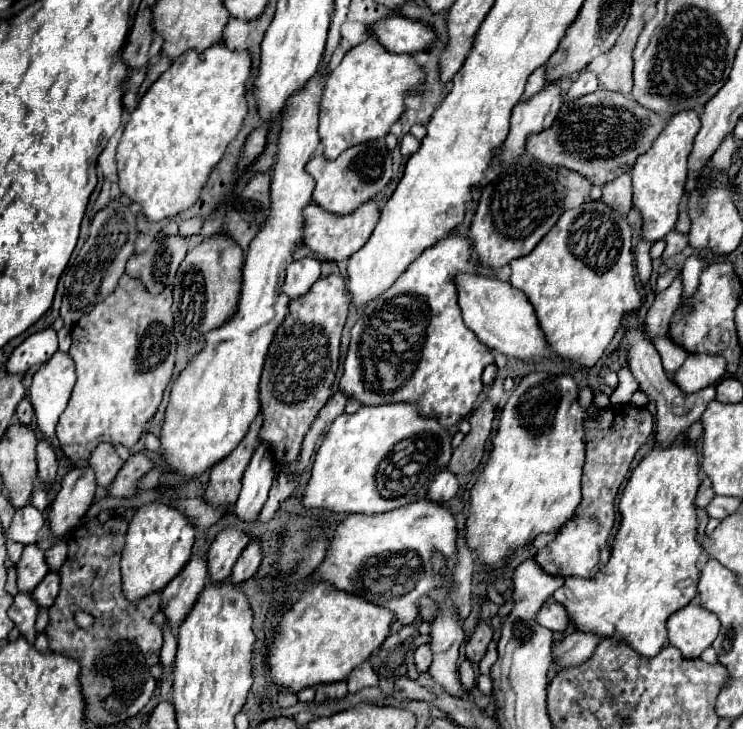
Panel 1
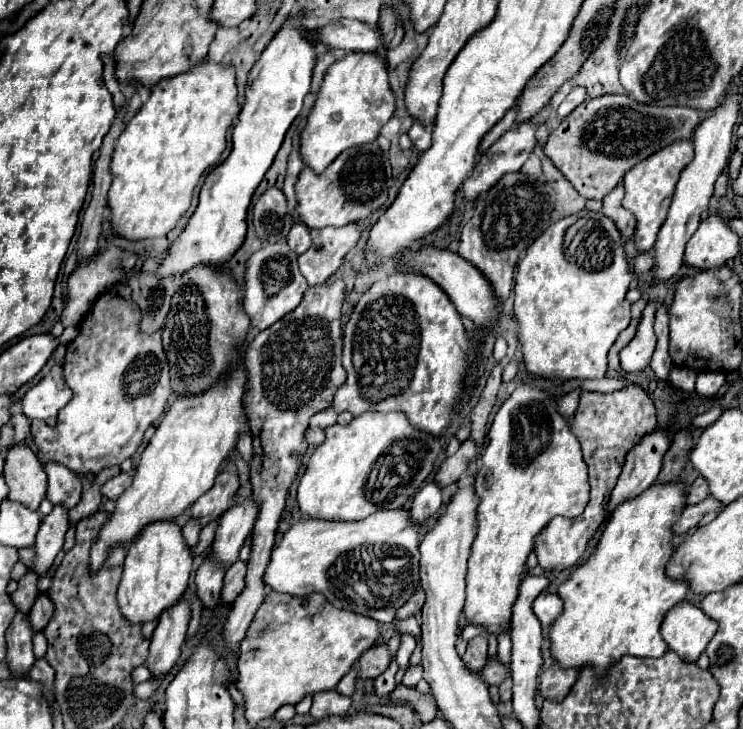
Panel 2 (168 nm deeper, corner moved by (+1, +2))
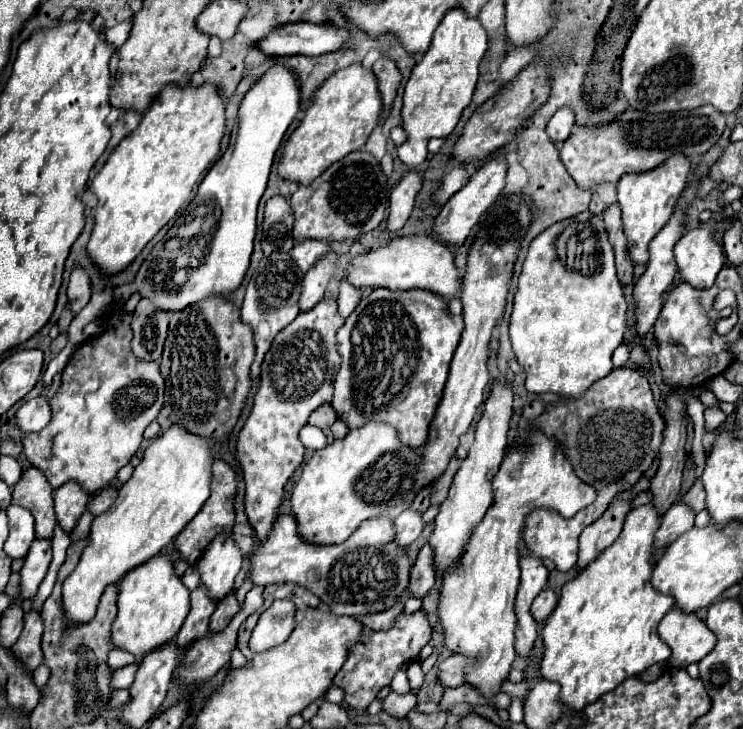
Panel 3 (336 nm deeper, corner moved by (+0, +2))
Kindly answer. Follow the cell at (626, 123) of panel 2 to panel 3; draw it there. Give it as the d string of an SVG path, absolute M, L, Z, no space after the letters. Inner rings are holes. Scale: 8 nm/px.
M713 106L671 114L643 114L633 108L603 128L573 126L571 136L559 148L561 160L581 188L595 188L603 182L619 182L623 174L647 172L661 166L673 154L705 154L721 138L725 130L725 114Z

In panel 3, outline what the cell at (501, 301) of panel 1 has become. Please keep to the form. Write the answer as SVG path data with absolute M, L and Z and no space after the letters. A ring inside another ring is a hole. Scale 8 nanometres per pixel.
M399 236L389 244L369 250L351 258L345 278L359 290L367 288L391 288L391 290L431 290L447 300L459 294L461 282L453 260L453 252L435 238L429 236Z

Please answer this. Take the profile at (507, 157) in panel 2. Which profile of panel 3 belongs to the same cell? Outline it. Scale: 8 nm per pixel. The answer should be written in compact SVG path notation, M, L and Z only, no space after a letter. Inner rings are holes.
M497 156L495 160L487 162L483 168L479 168L471 180L459 190L455 192L449 202L441 208L439 216L435 218L435 224L433 224L433 232L437 234L439 240L443 240L445 244L449 246L461 246L467 236L471 234L473 226L479 222L481 214L497 200L499 192L503 190L505 186L505 172L507 172L507 162L505 162L505 156Z

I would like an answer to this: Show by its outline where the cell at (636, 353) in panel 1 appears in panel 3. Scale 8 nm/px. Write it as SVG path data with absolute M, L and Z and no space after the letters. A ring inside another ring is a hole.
M625 490L611 502L611 506L597 522L593 522L583 530L579 538L577 570L585 570L595 558L599 558L599 554L605 548L609 548L615 542L615 538L621 534L629 510L631 510L631 496L629 490Z

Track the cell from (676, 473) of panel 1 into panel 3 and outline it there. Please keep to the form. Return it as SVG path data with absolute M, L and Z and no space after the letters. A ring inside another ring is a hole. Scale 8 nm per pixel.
M651 504L633 508L619 538L563 586L559 604L545 622L541 632L545 654L539 670L543 678L559 682L559 702L575 712L581 712L623 680L671 656L671 648L657 636L657 624L673 608L673 598L655 592L649 584L649 558L659 522L661 516Z

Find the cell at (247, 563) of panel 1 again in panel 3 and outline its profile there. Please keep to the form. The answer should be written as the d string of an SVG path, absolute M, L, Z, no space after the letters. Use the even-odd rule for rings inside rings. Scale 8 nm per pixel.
M235 594L225 596L225 598L217 604L217 608L215 608L213 616L211 616L209 632L221 632L221 628L227 626L227 624L233 620L233 616L235 616L237 612L239 612L239 604L237 604Z

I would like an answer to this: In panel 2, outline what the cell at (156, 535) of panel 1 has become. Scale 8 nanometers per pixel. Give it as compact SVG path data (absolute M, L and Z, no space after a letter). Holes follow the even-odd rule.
M162 520L142 528L138 538L128 546L124 560L124 572L118 586L120 612L130 622L156 620L162 610L180 600L188 588L188 576L192 570L192 548L182 536L182 528L174 520Z

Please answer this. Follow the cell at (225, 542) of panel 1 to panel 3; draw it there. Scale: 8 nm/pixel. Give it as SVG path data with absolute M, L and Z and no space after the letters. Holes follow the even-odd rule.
M199 586L197 590L191 592L191 610L189 616L183 624L183 628L177 634L177 644L181 648L187 648L189 644L193 644L195 640L203 638L207 634L209 628L209 618L215 610L215 604L207 598L207 592L203 586Z

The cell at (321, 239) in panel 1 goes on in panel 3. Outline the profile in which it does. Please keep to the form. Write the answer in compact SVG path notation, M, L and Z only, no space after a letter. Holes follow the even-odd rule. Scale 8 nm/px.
M331 250L323 260L319 260L303 278L303 288L301 288L301 298L299 298L299 308L301 312L307 312L311 308L315 308L315 304L319 304L323 300L325 294L325 286L333 276L337 264L337 256Z

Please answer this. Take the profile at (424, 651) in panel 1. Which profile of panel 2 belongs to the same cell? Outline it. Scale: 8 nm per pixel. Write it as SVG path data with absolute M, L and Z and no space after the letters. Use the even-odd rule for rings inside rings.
M416 664L416 666L410 666L410 668L406 670L406 674L404 674L404 678L402 678L402 684L406 684L406 686L416 686L420 680L422 680L422 666Z

